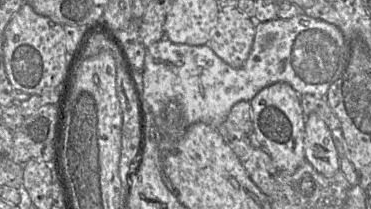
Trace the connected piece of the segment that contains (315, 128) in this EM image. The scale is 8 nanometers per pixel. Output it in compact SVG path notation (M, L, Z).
M315 113L305 119L305 158L322 175L333 176L340 170L338 152L325 122Z

